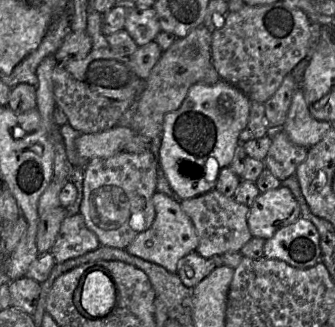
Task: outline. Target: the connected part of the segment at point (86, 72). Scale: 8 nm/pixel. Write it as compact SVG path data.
M110 48L92 49L85 58L80 60L58 62L52 79L56 106L65 113L68 124L83 134L100 133L115 127L125 111L139 98L145 82L135 74L128 57L119 55Z

